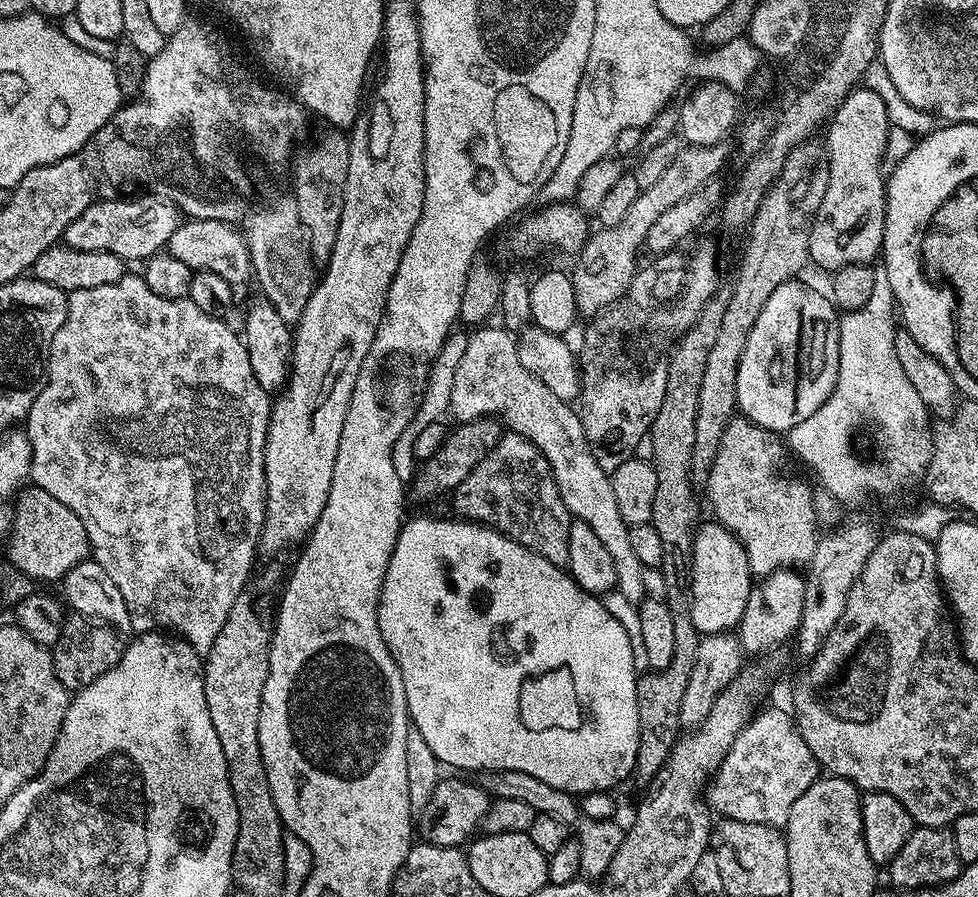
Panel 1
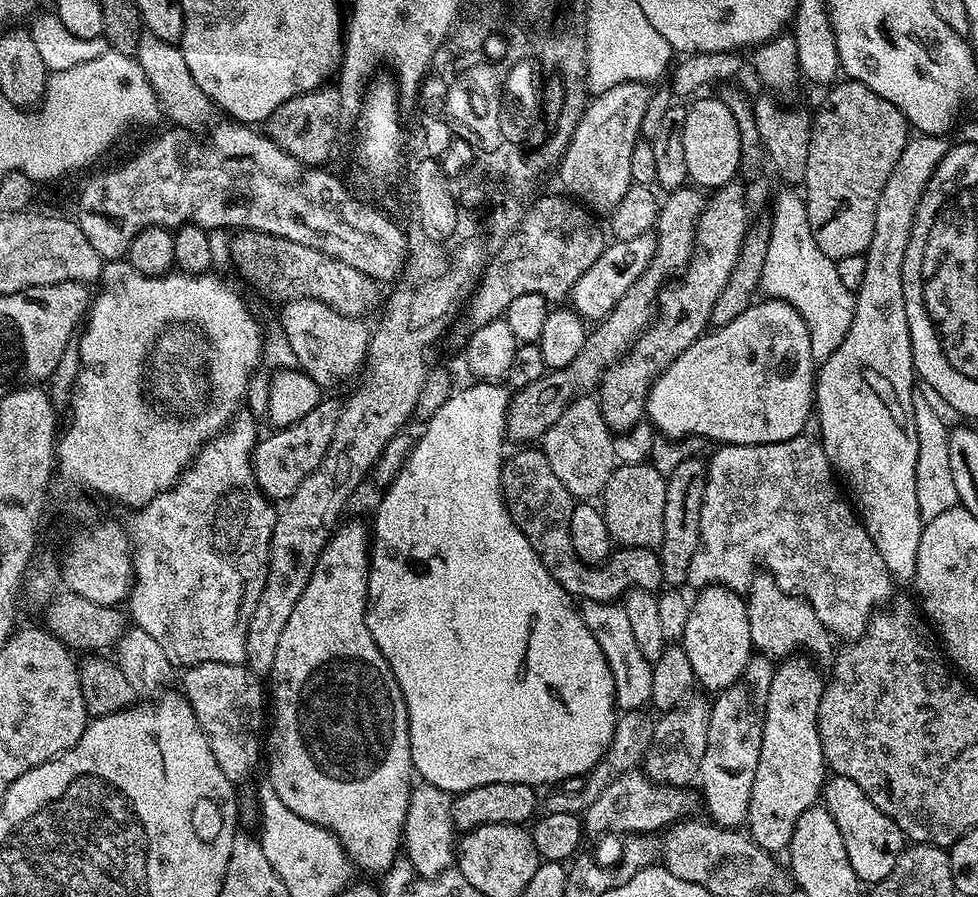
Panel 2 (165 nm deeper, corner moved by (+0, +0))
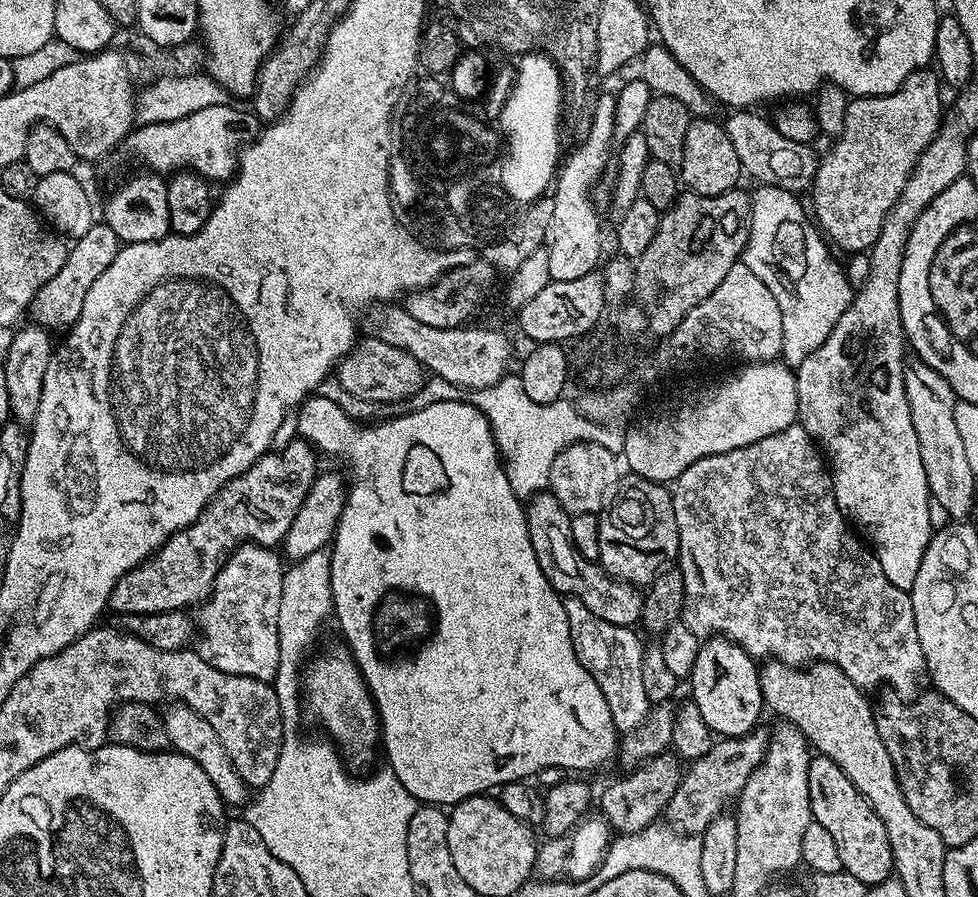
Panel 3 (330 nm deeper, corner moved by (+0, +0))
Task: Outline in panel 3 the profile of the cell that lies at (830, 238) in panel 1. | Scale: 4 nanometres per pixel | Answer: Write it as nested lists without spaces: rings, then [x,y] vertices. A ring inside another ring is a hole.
[[[931,67],[919,68],[894,90],[885,96],[857,96],[849,99],[840,135],[831,141],[832,149],[819,157],[816,176],[812,180],[811,211],[821,233],[844,254],[868,252],[874,246],[882,224],[890,214],[894,202],[900,200],[902,190],[914,170],[920,155],[930,146],[940,129],[940,88],[942,81]]]

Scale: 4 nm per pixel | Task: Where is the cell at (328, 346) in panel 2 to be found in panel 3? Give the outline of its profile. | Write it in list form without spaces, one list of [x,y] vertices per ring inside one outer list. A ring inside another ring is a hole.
[[[375,338],[367,339],[361,339],[340,359],[334,369],[334,380],[336,376],[342,391],[349,392],[352,396],[372,396],[376,404],[407,401],[424,384],[425,369],[406,350],[398,350],[398,346],[390,346]]]

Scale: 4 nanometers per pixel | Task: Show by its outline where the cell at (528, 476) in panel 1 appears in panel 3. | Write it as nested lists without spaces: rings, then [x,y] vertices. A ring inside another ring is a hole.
[[[539,492],[527,501],[526,526],[538,566],[542,566],[542,574],[546,574],[561,597],[578,598],[578,602],[582,602],[590,614],[598,614],[602,622],[614,622],[614,626],[632,626],[639,621],[644,605],[641,589],[635,584],[627,584],[625,580],[616,580],[597,561],[588,560],[573,548],[569,513],[565,512],[562,502],[558,502],[553,492]]]

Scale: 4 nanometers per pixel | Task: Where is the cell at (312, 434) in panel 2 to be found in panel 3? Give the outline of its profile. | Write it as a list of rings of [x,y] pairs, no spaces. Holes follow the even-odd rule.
[[[293,438],[285,448],[278,448],[265,452],[242,475],[234,477],[233,480],[221,486],[220,493],[212,497],[212,501],[206,505],[194,523],[185,528],[179,528],[168,537],[161,548],[156,549],[155,553],[142,561],[137,568],[122,574],[110,594],[108,608],[116,611],[116,614],[120,616],[178,612],[189,609],[190,604],[195,605],[211,592],[216,576],[233,548],[246,543],[279,545],[284,535],[288,533],[290,522],[294,522],[310,486],[317,478],[318,453],[308,441],[299,438]]]

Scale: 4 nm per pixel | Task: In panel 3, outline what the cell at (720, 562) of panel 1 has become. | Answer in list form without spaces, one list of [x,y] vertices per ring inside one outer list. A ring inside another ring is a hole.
[[[713,636],[705,639],[698,650],[698,658],[694,658],[694,670],[690,677],[692,683],[691,703],[698,706],[702,714],[702,722],[706,722],[708,729],[717,737],[744,736],[761,723],[760,711],[765,711],[766,705],[760,689],[760,668],[757,661],[742,646],[724,636]]]

